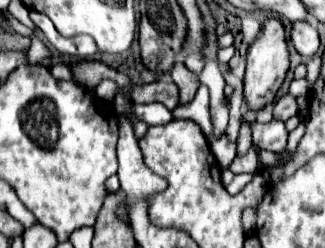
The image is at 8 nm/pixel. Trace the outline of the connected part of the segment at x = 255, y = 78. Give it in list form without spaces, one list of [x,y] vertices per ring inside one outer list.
[[[266,18],[260,34],[252,42],[248,50],[248,64],[246,64],[246,76],[244,76],[244,96],[250,104],[250,110],[260,110],[264,102],[272,102],[276,92],[280,90],[286,72],[290,68],[290,52],[288,52],[288,42],[286,42],[286,30],[284,24],[278,18]]]

